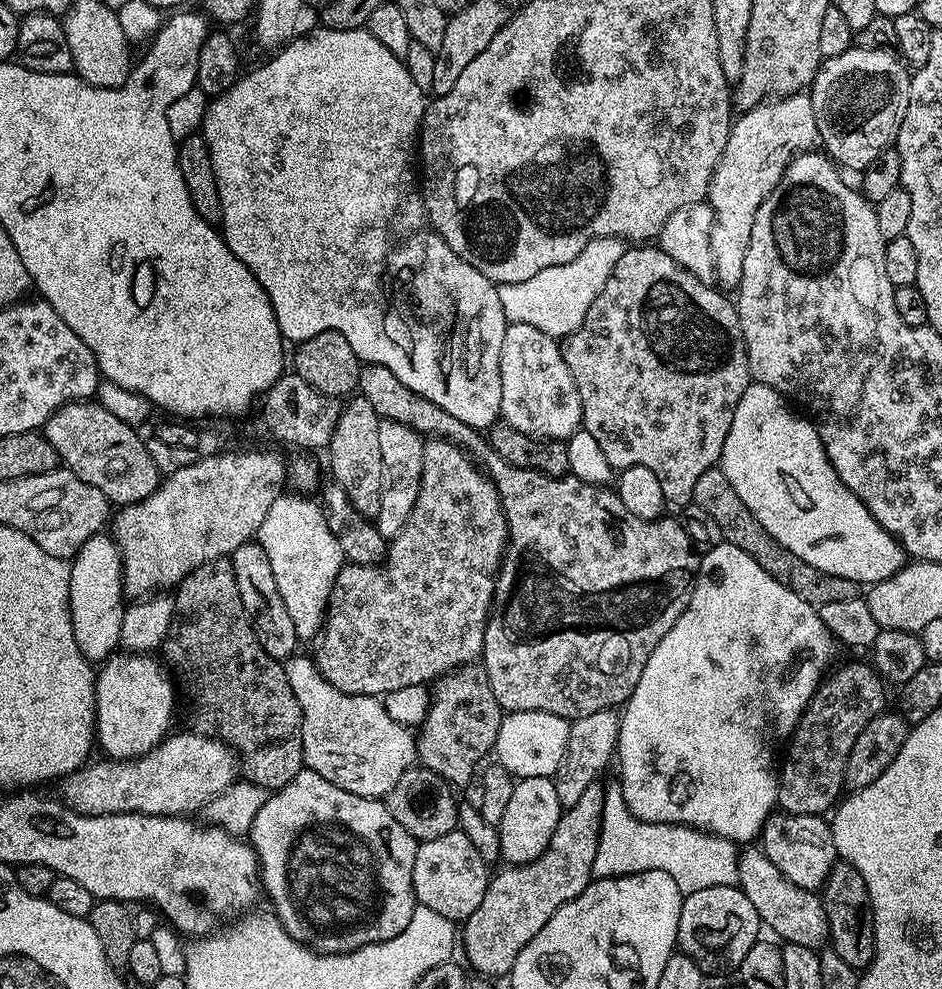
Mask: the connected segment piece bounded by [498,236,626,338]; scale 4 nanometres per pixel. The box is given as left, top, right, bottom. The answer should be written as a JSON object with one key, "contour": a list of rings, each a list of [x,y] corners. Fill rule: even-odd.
{"contour":[[[599,236],[588,243],[578,258],[562,266],[538,270],[538,274],[526,278],[526,282],[499,285],[498,298],[508,323],[534,326],[534,330],[542,330],[542,334],[553,338],[571,336],[578,326],[582,326],[590,306],[594,306],[594,298],[602,294],[602,286],[606,286],[606,278],[614,274],[614,266],[618,266],[618,258],[622,258],[625,247],[621,237]]]}

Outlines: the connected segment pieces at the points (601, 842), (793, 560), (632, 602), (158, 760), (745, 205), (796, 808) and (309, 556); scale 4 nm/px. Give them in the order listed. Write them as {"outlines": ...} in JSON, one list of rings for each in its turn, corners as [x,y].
{"outlines":[[[[619,786],[604,790],[602,830],[598,838],[598,854],[594,854],[592,874],[595,879],[629,876],[646,870],[662,870],[674,878],[681,894],[707,890],[709,886],[737,886],[738,848],[733,841],[689,828],[687,824],[651,824],[632,816],[622,798]]],[[[719,466],[706,470],[706,474],[701,474],[698,482],[694,482],[692,499],[695,504],[702,506],[702,510],[706,510],[706,514],[710,514],[710,518],[714,518],[718,530],[722,530],[725,544],[733,544],[738,546],[738,550],[746,550],[746,554],[750,554],[750,558],[754,558],[754,562],[758,562],[758,566],[762,566],[762,570],[770,574],[770,578],[782,582],[786,590],[794,590],[798,598],[819,606],[826,602],[846,602],[846,598],[861,595],[861,585],[855,584],[850,578],[826,574],[826,570],[810,566],[810,562],[798,558],[798,554],[790,554],[790,550],[786,550],[782,542],[770,538],[766,526],[762,526],[762,522],[758,522],[758,518],[754,518],[750,510],[746,510],[746,502],[738,498],[734,486],[726,482],[726,474]]],[[[364,364],[360,370],[360,383],[358,385],[359,395],[374,406],[374,410],[380,415],[381,420],[393,420],[410,426],[414,431],[419,432],[425,438],[443,438],[452,444],[463,448],[473,461],[491,478],[494,486],[500,495],[502,510],[508,519],[508,546],[504,550],[504,558],[500,561],[500,571],[496,573],[496,589],[492,595],[492,610],[488,614],[486,630],[484,631],[484,655],[482,663],[486,674],[490,678],[490,690],[494,690],[494,698],[498,698],[501,709],[505,713],[510,712],[545,712],[546,714],[558,714],[569,722],[578,718],[586,718],[586,714],[594,714],[598,710],[607,708],[615,709],[623,705],[632,696],[634,686],[638,686],[638,678],[642,678],[642,670],[654,654],[654,646],[670,634],[674,622],[682,618],[686,606],[692,597],[692,585],[698,571],[698,556],[692,546],[692,540],[686,534],[684,525],[679,519],[661,518],[659,520],[643,520],[634,518],[626,506],[617,498],[611,487],[582,482],[577,476],[547,476],[541,472],[535,472],[529,468],[510,466],[500,455],[489,446],[487,439],[477,429],[466,426],[466,422],[460,420],[455,411],[447,412],[434,402],[426,402],[422,394],[414,394],[386,366],[377,364]]],[[[178,732],[169,735],[153,752],[135,760],[100,758],[97,764],[76,769],[59,781],[59,799],[67,808],[87,816],[119,812],[140,812],[143,816],[199,813],[215,796],[237,783],[238,756],[215,735]]],[[[807,91],[769,98],[735,117],[726,150],[714,170],[706,197],[714,209],[710,250],[714,254],[716,284],[721,289],[739,289],[746,246],[750,246],[750,230],[754,230],[758,206],[762,206],[764,199],[776,189],[793,156],[809,151],[817,140],[814,106]]],[[[871,663],[844,664],[841,668],[835,668],[833,667],[825,675],[812,695],[807,710],[800,717],[796,731],[790,737],[790,743],[787,745],[787,747],[789,746],[788,757],[785,760],[783,757],[782,767],[778,772],[776,802],[783,811],[790,814],[824,816],[841,799],[846,788],[844,771],[846,762],[850,758],[850,746],[854,746],[854,738],[858,738],[858,734],[862,734],[862,726],[866,726],[866,722],[870,722],[870,718],[874,718],[886,708],[886,704],[884,704],[886,684],[880,679],[880,675],[877,674]]],[[[282,494],[274,498],[258,533],[258,542],[270,558],[278,594],[286,602],[286,614],[294,621],[294,630],[301,641],[315,641],[324,627],[324,613],[328,610],[330,590],[338,578],[346,559],[338,538],[331,533],[324,509],[304,494]]]]}

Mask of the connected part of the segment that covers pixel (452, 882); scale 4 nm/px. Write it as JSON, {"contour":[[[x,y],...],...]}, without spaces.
{"contour":[[[459,830],[443,834],[440,838],[419,841],[414,854],[414,894],[417,904],[428,907],[442,918],[463,922],[478,910],[486,895],[490,879],[490,865],[479,856],[470,838]]]}

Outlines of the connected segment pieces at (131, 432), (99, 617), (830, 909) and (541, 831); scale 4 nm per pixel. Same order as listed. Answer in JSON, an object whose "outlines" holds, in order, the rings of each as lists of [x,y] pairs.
{"outlines":[[[[99,402],[64,404],[44,423],[42,435],[54,446],[63,467],[82,482],[102,490],[113,505],[123,506],[142,502],[156,492],[162,474],[150,458],[145,437],[140,437],[133,425],[114,418]]],[[[97,534],[78,549],[70,563],[70,622],[74,626],[74,642],[78,642],[78,650],[82,650],[87,660],[103,662],[120,648],[126,607],[120,547],[111,535]]],[[[837,861],[820,894],[826,910],[829,945],[850,967],[863,970],[876,953],[872,903],[866,882],[854,866]]],[[[553,777],[517,779],[514,783],[514,794],[510,794],[510,802],[498,826],[500,860],[508,866],[534,862],[534,858],[538,858],[542,850],[546,850],[550,834],[554,834],[554,826],[558,826],[561,815],[560,799]]]]}

